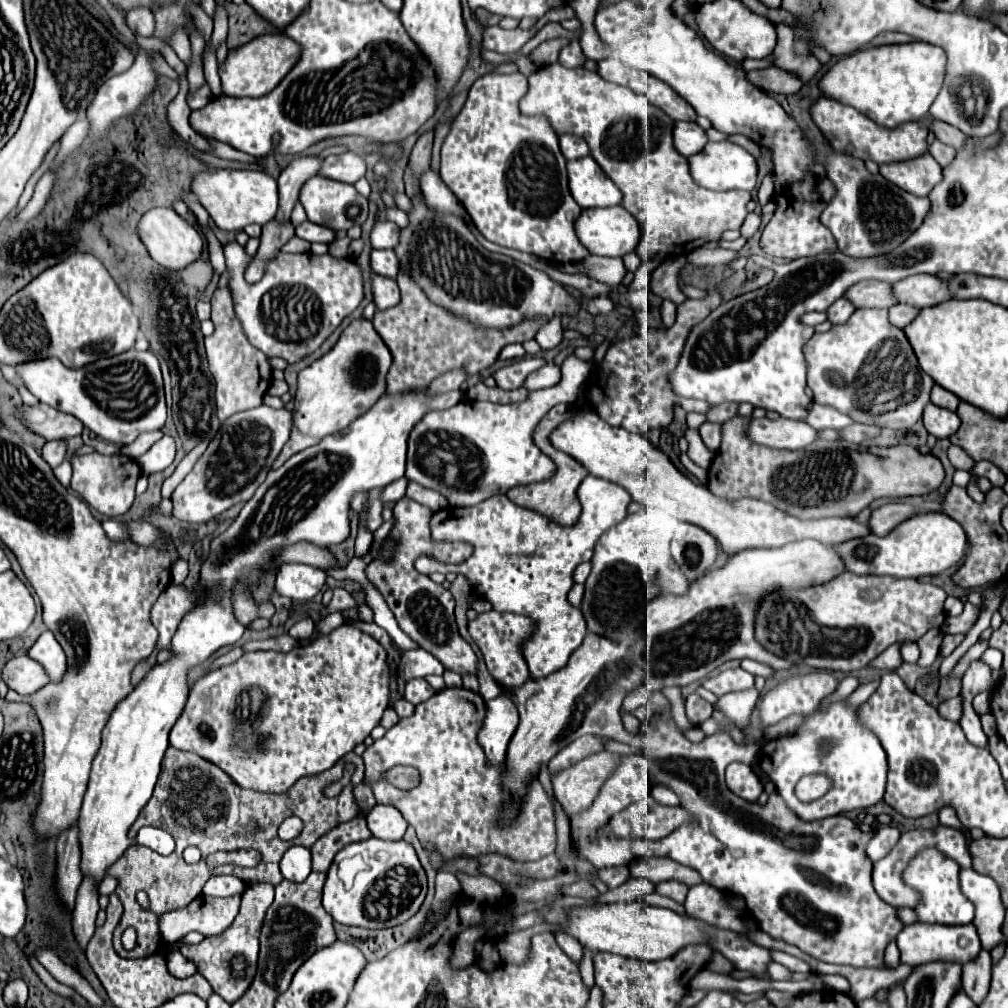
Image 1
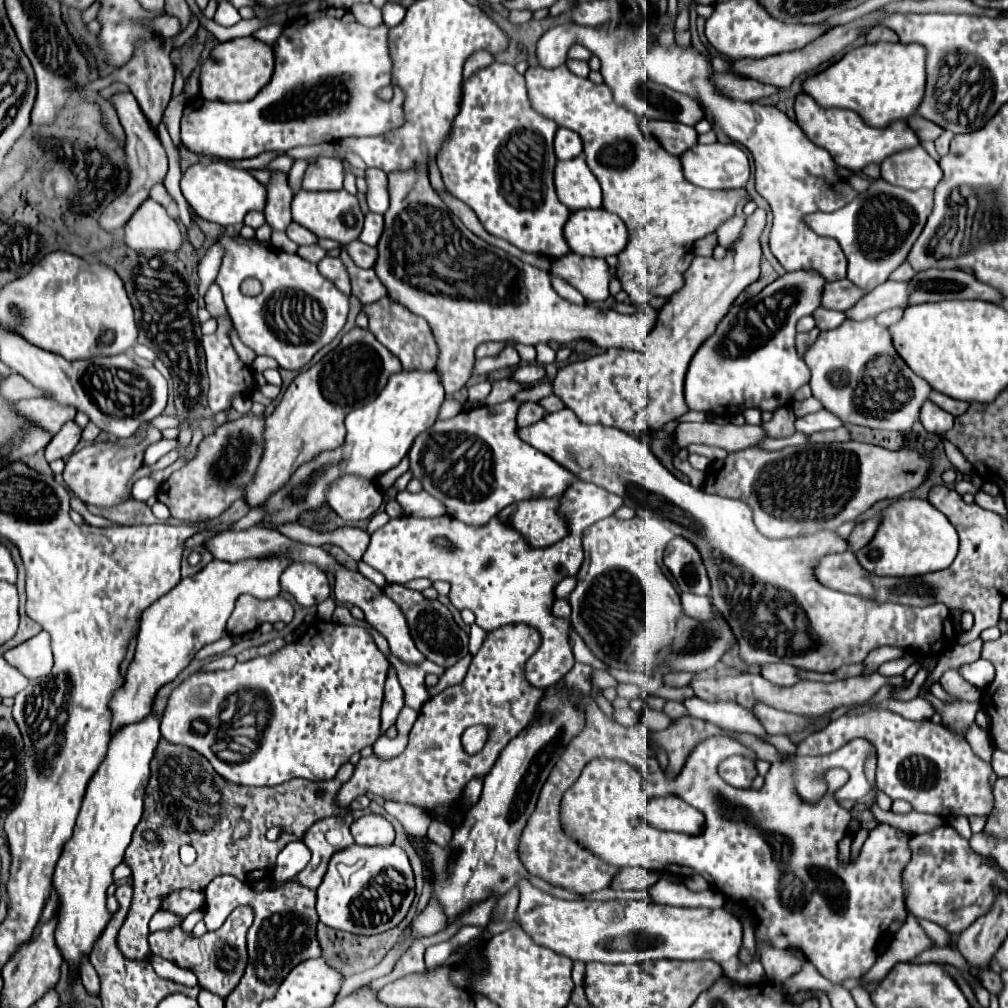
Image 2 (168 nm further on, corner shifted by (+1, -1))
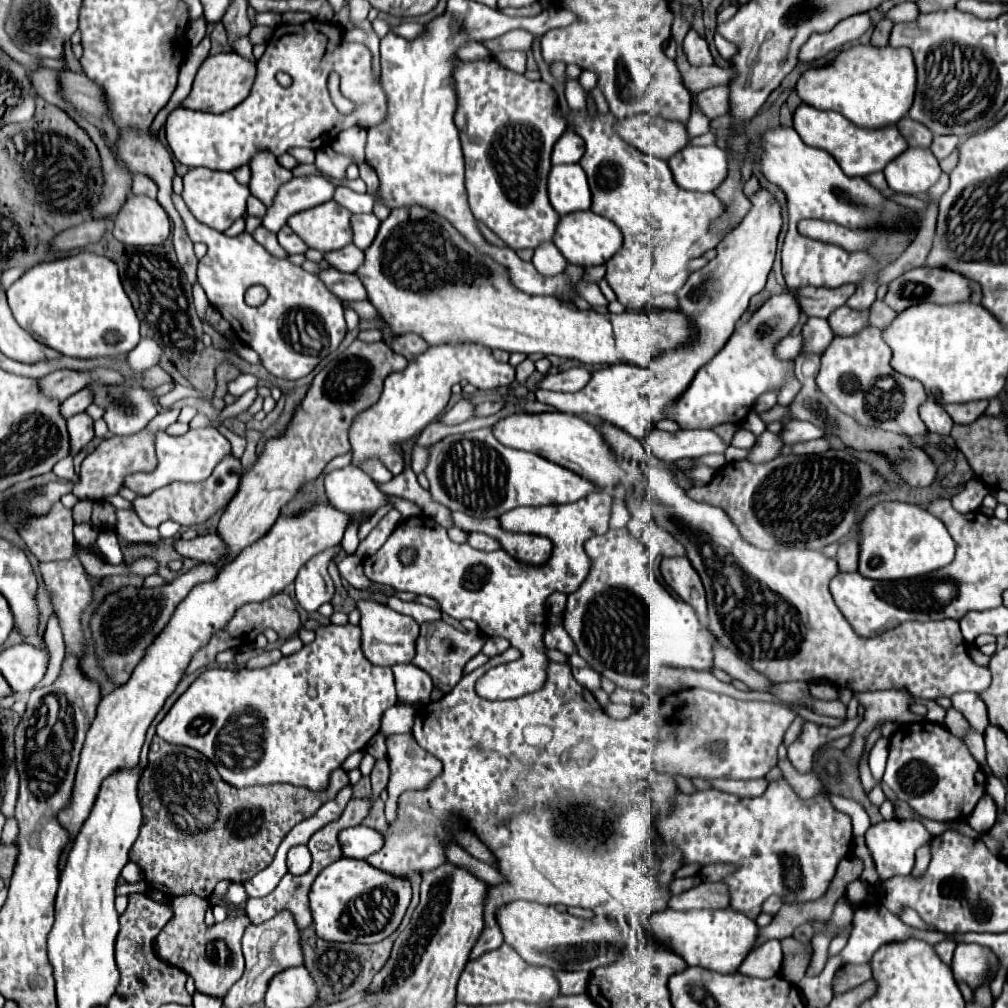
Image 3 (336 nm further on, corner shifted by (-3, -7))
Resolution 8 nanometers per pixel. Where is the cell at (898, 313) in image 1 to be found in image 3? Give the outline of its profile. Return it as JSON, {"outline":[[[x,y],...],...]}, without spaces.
{"outline":[[[875,301],[873,305],[871,305],[871,311],[869,311],[871,315],[869,315],[869,325],[873,325],[873,327],[879,327],[879,329],[885,329],[893,319],[895,319],[895,311],[891,309],[891,307],[887,307],[883,301]]]}

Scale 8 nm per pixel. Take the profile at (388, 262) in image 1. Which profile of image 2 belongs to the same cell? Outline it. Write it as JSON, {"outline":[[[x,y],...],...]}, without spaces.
{"outline":[[[351,241],[347,245],[347,251],[353,257],[355,265],[359,265],[363,269],[371,269],[375,265],[375,261],[377,261],[377,249],[369,247],[369,245],[363,245],[361,241]]]}

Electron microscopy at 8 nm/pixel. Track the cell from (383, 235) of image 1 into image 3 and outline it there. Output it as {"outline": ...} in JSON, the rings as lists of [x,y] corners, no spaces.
{"outline":[[[369,213],[369,215],[353,215],[353,245],[357,245],[359,249],[367,249],[377,231],[379,231],[379,219]]]}

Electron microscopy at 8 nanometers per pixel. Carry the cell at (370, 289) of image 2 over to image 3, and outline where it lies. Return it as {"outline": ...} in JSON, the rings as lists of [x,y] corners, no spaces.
{"outline":[[[325,269],[317,275],[325,287],[329,287],[329,291],[333,291],[333,295],[337,295],[339,299],[345,301],[365,301],[367,293],[363,283],[357,279],[357,275],[353,273],[343,273],[343,271],[335,271],[335,269]]]}

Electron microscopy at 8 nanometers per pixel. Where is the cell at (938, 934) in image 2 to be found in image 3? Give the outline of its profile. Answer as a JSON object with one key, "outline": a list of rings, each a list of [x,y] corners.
{"outline":[[[959,943],[953,955],[951,969],[957,983],[979,987],[981,983],[991,983],[995,979],[999,971],[999,959],[989,947],[977,943]]]}

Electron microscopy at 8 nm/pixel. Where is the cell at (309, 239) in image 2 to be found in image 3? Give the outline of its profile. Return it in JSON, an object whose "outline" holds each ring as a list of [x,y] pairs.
{"outline":[[[287,225],[277,233],[277,239],[287,253],[305,253],[307,251],[307,245]]]}

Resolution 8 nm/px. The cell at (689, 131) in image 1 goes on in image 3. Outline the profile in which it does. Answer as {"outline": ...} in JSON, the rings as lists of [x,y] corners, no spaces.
{"outline":[[[631,115],[629,119],[617,119],[615,131],[621,135],[621,139],[625,139],[625,143],[659,159],[673,157],[689,143],[683,123],[653,119],[651,115]]]}

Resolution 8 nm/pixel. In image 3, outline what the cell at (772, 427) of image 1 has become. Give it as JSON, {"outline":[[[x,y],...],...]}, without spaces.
{"outline":[[[653,429],[645,437],[653,455],[665,463],[675,463],[679,459],[697,459],[707,453],[725,453],[727,445],[715,431],[697,429],[697,431],[659,431]]]}

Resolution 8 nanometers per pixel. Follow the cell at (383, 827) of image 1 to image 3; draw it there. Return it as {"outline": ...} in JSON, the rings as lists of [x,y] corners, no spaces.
{"outline":[[[357,825],[341,831],[339,843],[341,843],[341,853],[351,859],[367,859],[371,853],[383,847],[381,833],[365,825]]]}

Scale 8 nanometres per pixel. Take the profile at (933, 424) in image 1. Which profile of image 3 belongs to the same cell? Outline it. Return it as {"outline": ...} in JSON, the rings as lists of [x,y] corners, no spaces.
{"outline":[[[927,399],[919,407],[919,415],[921,415],[923,423],[927,425],[929,433],[939,433],[939,435],[949,435],[951,433],[953,419],[949,419],[949,415],[945,413],[945,409],[941,405],[937,405],[935,401]]]}

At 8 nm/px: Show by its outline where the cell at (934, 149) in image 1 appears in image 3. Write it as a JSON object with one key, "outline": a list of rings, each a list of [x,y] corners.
{"outline":[[[935,135],[929,149],[937,159],[945,159],[953,149],[957,149],[957,145],[959,145],[959,137],[955,135],[939,135],[939,137]]]}

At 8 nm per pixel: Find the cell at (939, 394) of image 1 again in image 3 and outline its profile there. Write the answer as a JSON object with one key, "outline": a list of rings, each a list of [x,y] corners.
{"outline":[[[971,401],[963,405],[945,405],[945,411],[955,423],[973,423],[987,409],[987,405],[987,401]]]}

